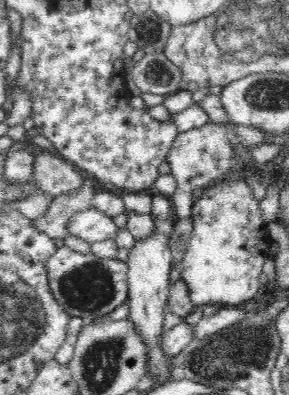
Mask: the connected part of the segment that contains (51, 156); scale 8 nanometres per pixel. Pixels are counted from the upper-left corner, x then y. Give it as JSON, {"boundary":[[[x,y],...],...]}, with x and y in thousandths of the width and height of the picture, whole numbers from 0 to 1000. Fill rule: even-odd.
{"boundary":[[[118,375],[111,387],[121,403],[121,468],[170,504],[280,476],[287,451],[256,430],[249,413],[190,390],[183,380]]]}

